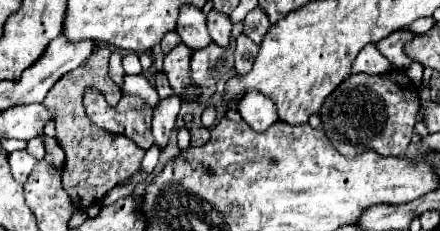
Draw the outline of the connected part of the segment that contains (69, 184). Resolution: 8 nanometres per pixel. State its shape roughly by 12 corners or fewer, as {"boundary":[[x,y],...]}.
{"boundary":[[98,47],[46,95],[76,209],[132,177],[144,151],[96,127],[80,103],[122,97]]}

